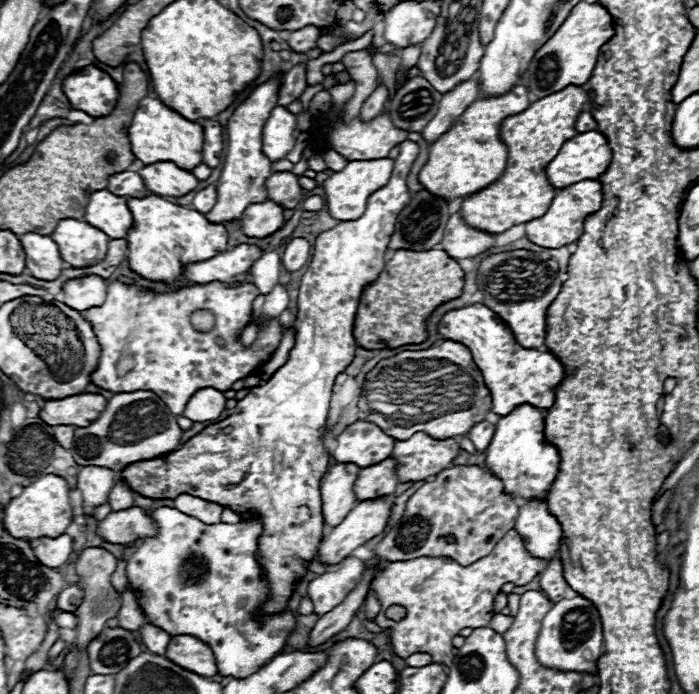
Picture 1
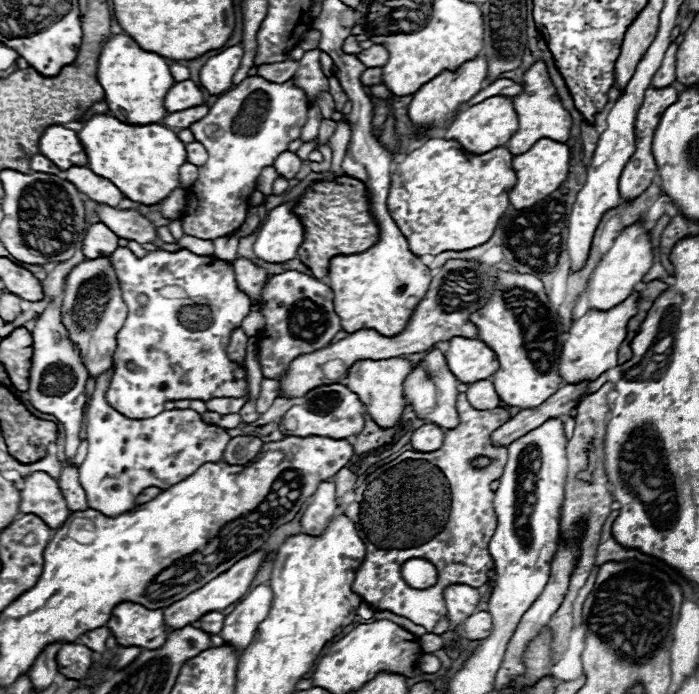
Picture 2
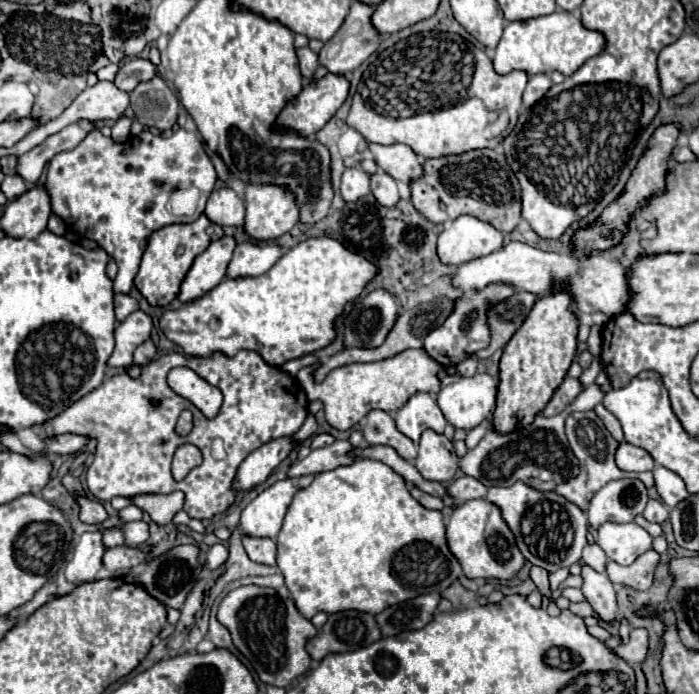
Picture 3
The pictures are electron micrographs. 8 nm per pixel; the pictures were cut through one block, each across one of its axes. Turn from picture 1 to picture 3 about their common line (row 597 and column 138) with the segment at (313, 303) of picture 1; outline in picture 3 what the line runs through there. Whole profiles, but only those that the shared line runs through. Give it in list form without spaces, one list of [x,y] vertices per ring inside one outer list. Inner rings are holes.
[[[202,214],[192,224],[170,224],[170,226],[156,230],[148,238],[148,248],[142,256],[142,264],[134,278],[134,286],[148,300],[150,306],[168,306],[176,298],[176,294],[180,290],[180,282],[184,280],[186,272],[190,270],[194,258],[198,254],[202,254],[212,242],[212,238],[206,234],[208,226],[210,226],[210,220]]]

